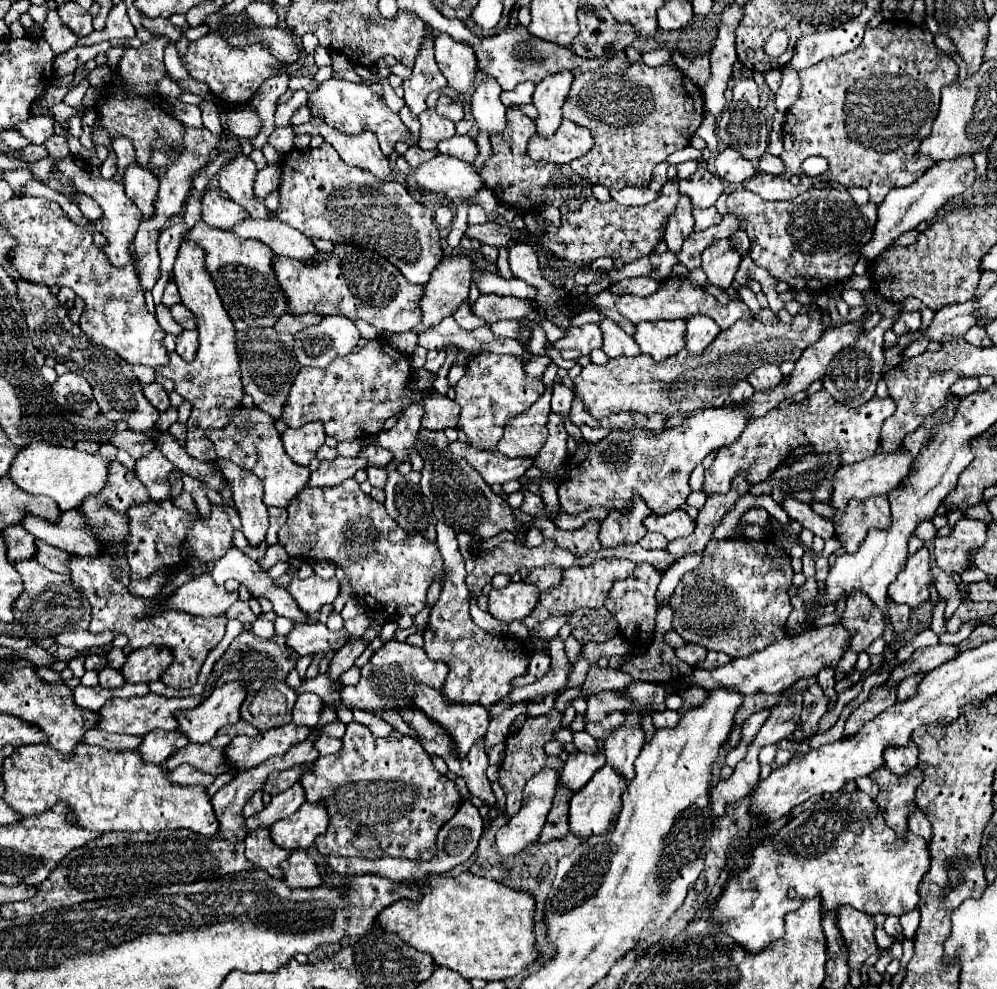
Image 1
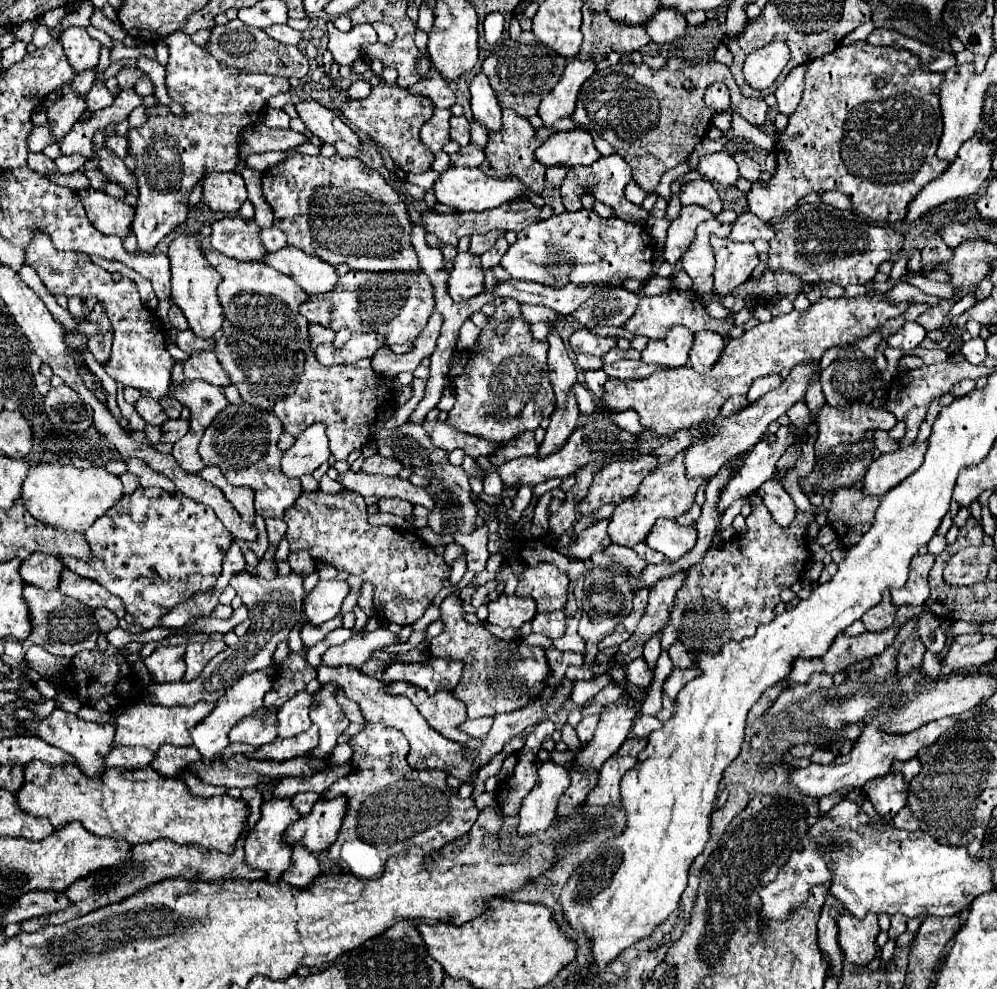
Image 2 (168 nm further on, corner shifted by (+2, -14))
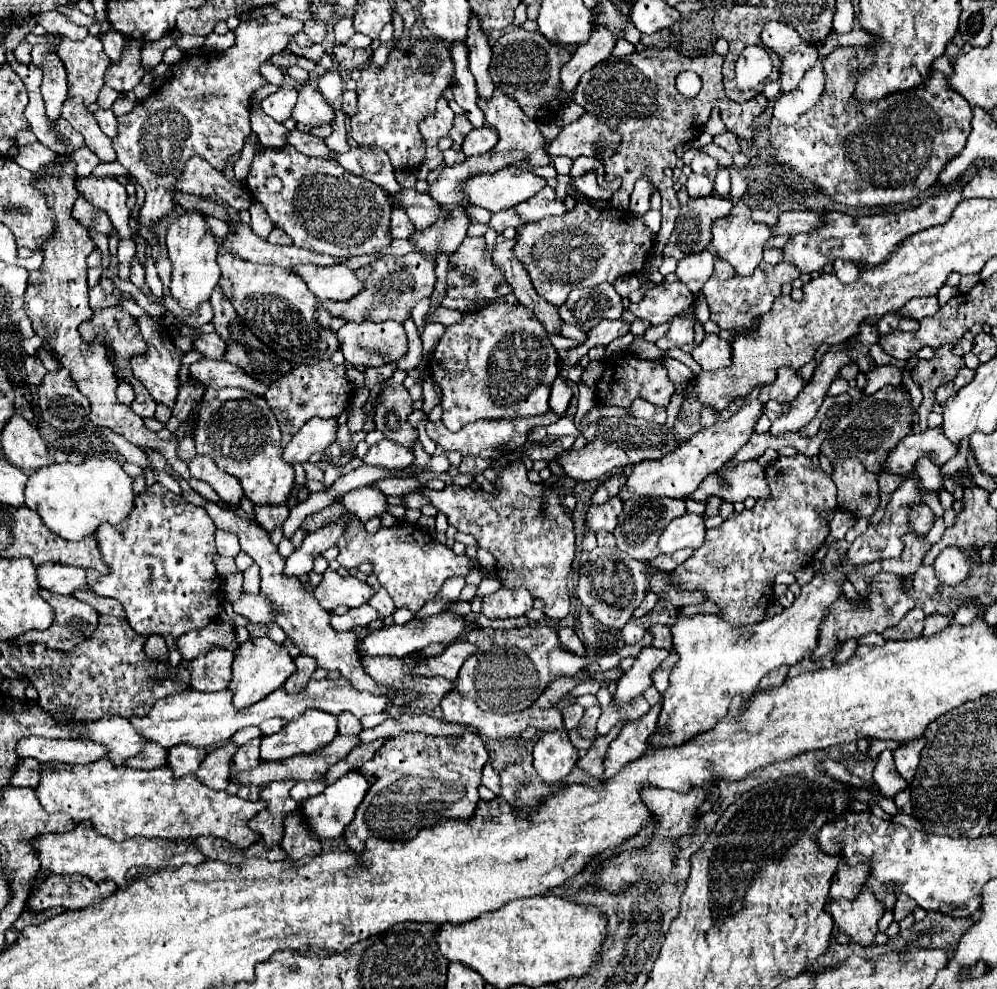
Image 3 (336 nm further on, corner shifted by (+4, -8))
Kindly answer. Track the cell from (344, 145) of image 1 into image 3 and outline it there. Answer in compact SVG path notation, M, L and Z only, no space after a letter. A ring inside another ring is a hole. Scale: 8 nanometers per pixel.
M303 85L299 87L299 99L293 109L293 119L297 123L319 127L323 123L331 123L333 109L325 101L319 89L313 89L311 85Z

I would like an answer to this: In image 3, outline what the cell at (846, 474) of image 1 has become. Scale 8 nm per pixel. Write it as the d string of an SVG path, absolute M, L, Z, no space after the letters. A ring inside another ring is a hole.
M935 427L935 429L927 429L923 433L907 435L897 445L897 449L889 453L885 469L889 469L891 473L907 475L915 469L915 465L921 457L933 457L933 461L937 461L937 465L943 467L957 453L959 453L959 443L949 441L941 433L941 427Z

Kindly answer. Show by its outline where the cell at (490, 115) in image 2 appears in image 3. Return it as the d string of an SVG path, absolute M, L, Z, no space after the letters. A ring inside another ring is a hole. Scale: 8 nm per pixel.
M471 15L471 19L469 19L469 37L465 39L465 45L469 49L469 67L471 67L471 73L475 75L479 95L489 99L495 89L491 75L489 75L489 63L491 63L493 53L491 53L487 35L483 33L483 29L477 21L477 15Z

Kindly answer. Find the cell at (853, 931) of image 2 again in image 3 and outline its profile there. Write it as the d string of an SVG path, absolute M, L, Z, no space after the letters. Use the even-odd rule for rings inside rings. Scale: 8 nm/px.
M865 889L865 893L859 893L853 901L829 899L825 909L831 913L839 931L845 931L851 941L861 945L873 943L877 935L877 921L885 913L885 905L877 901L869 889Z

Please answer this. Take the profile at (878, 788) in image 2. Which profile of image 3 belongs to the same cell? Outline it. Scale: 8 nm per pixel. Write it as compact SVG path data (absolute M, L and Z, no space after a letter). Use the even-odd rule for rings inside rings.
M885 749L879 759L877 759L877 767L873 773L875 785L877 789L885 795L885 797L895 797L899 791L903 791L907 787L907 781L897 773L895 763L893 763L893 753L889 749Z

